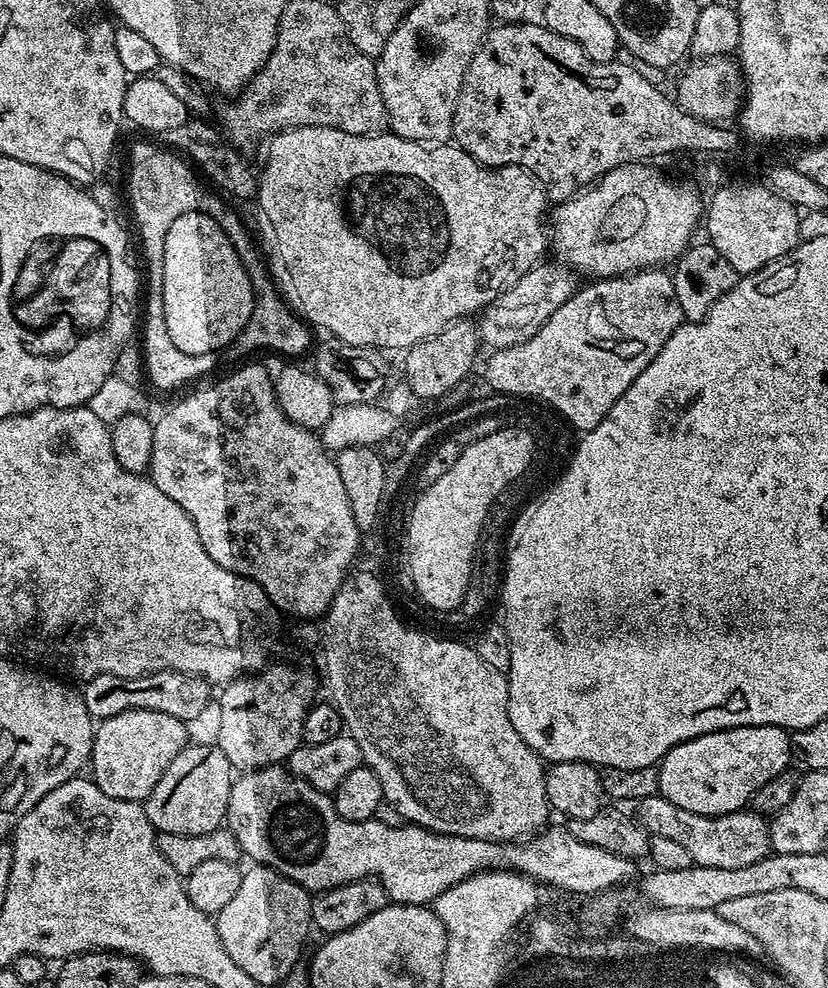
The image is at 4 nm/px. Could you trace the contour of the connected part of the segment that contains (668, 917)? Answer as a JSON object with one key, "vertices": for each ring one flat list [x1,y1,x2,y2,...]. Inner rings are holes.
{"vertices":[[634,910,629,912,631,929,645,942,667,948,670,944,679,950,698,946,712,952,752,952,758,945,754,934,746,934,742,926,734,926,734,922,726,922,715,910]]}

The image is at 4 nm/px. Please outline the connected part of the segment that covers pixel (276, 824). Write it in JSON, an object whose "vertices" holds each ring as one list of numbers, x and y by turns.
{"vertices":[[284,766,248,770,233,779,226,826,234,838,238,838,238,846,245,857,249,856,257,865,273,868,278,874,305,888,309,894,319,894,355,880,375,878,386,890,389,901,397,904,431,905,454,885,461,884,478,872,493,870,518,872,541,885,566,891,576,898,592,897,597,892,629,883,638,868,637,861,610,854,610,850,602,850,602,846,578,842,578,838,574,838,574,834,564,826,548,826,531,838,501,842,466,836,444,836,440,832,431,832,429,828,407,822,400,822,395,828,392,824,384,825,380,818,350,822,338,814,329,793,319,792,310,782,292,775]]}

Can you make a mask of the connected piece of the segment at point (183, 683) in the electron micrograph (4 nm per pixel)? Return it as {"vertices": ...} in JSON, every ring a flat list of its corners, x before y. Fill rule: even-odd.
{"vertices":[[165,670,163,672,147,672,144,676,137,676,135,679,128,680,122,676,114,674,102,674,98,678,90,678,83,681,82,695,86,702,86,713,89,717,93,716,93,721,99,722,110,718,114,714,122,714,131,708,145,708,146,710,158,710,162,714,174,714,174,718,185,722,193,722,208,708,208,703,213,703,214,692,208,681,200,676,187,676,184,672,173,672]]}

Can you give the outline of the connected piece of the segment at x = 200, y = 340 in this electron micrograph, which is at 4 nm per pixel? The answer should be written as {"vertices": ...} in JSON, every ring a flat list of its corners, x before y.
{"vertices":[[187,212,174,218,170,230,166,230,164,260,162,302,165,303,170,342,174,342,174,346,178,346,178,350,183,350,186,354,199,356,211,352,219,353,220,348,227,349,246,326,254,303,252,283,230,238,226,238,224,230,214,218,202,212]]}

